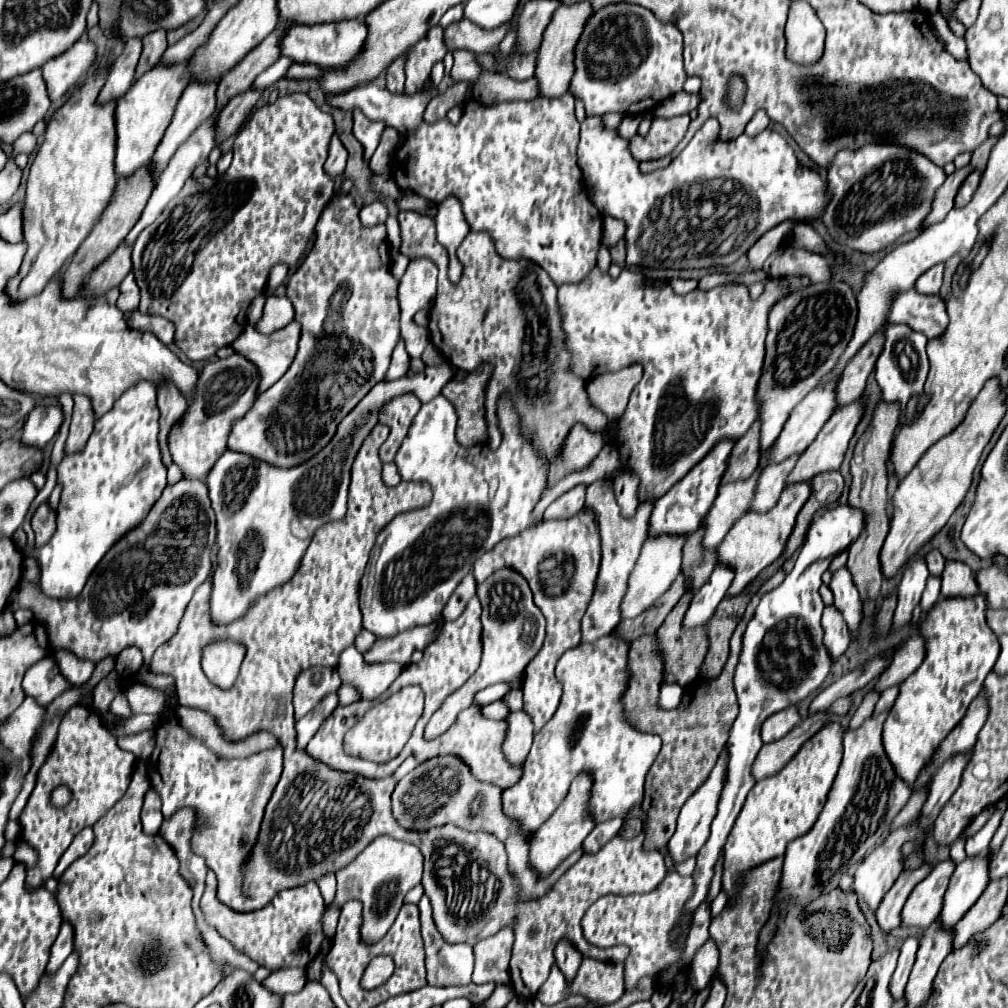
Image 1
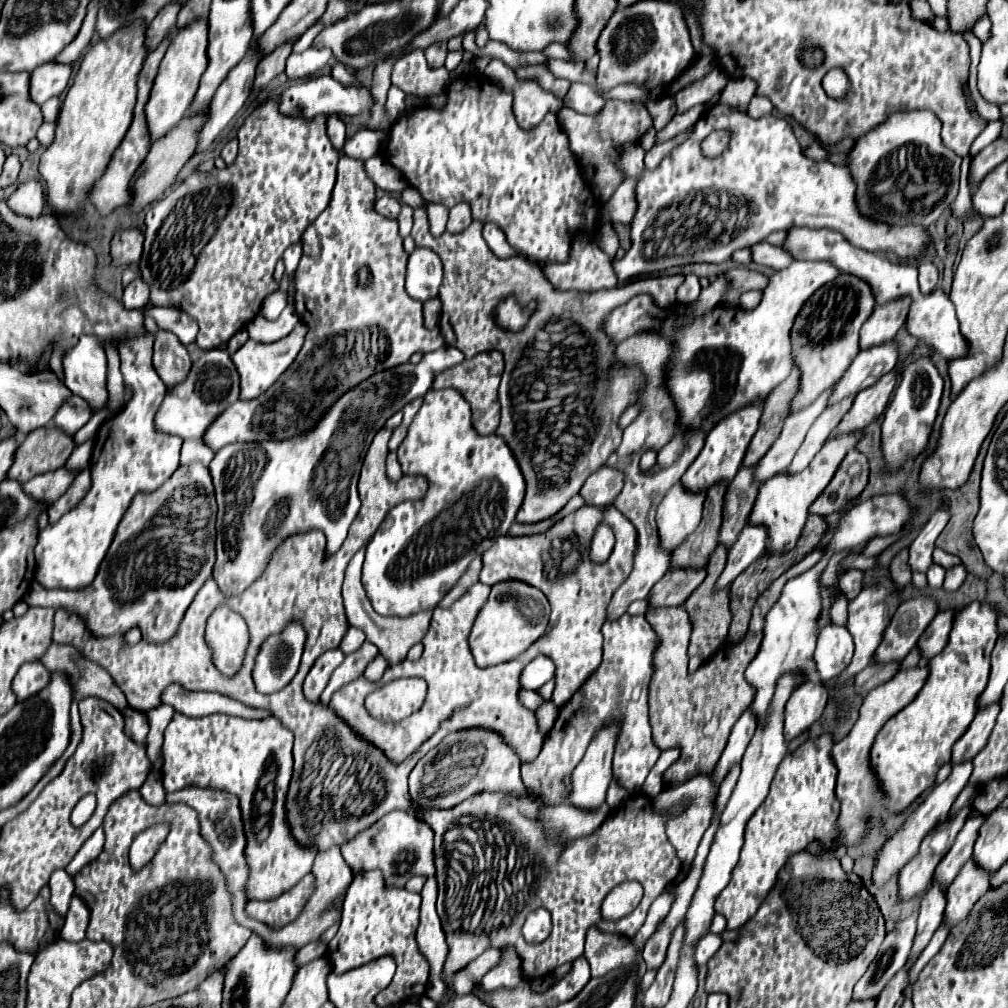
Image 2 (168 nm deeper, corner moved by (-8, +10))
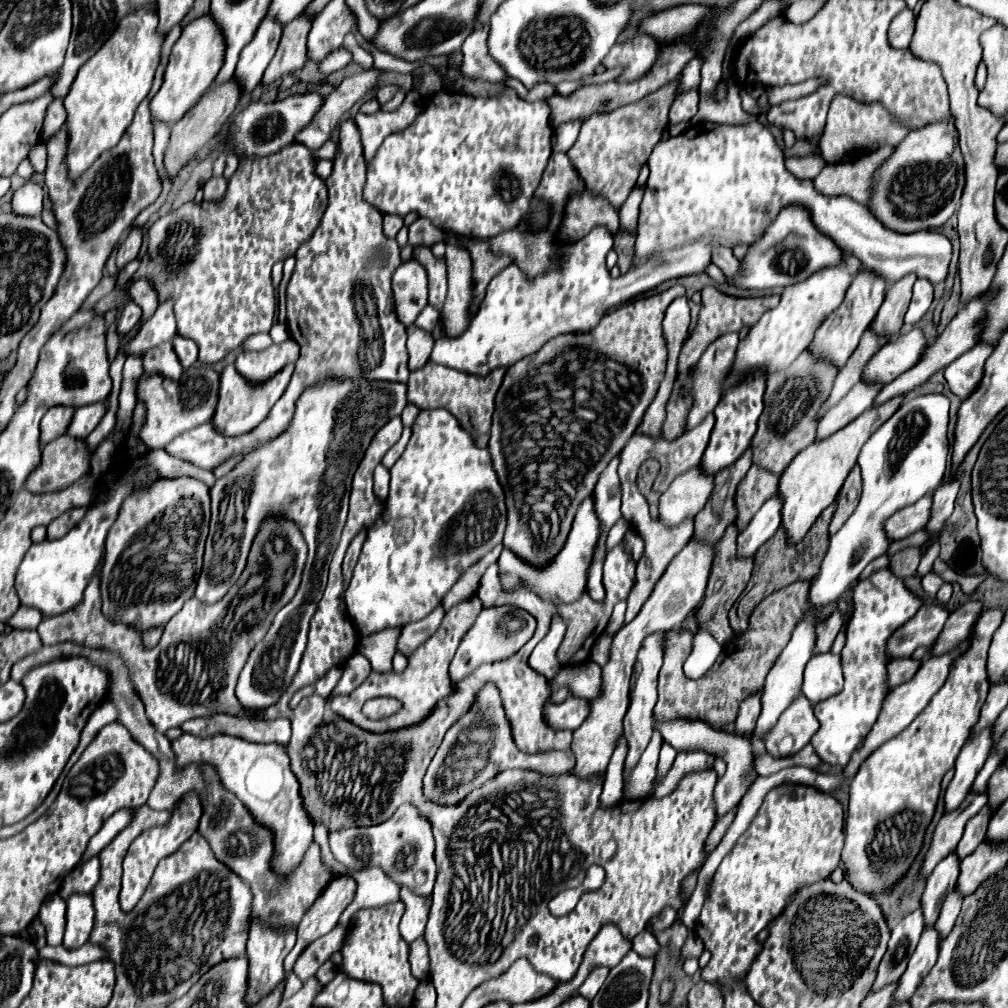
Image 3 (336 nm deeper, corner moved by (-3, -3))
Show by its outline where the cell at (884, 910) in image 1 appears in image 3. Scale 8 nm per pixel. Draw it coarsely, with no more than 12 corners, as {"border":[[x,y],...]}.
{"border":[[968,792],[956,812],[946,812],[922,864],[924,876],[956,850],[966,822],[988,802],[986,792]]}

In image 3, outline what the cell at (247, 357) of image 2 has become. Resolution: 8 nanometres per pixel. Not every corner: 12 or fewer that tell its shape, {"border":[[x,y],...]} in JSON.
{"border":[[294,364],[256,388],[220,374],[216,432],[252,432],[284,394]]}

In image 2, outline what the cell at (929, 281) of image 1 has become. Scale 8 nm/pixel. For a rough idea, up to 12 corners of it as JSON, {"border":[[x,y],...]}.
{"border":[[933,263],[919,265],[919,285],[923,293],[937,287],[939,269]]}

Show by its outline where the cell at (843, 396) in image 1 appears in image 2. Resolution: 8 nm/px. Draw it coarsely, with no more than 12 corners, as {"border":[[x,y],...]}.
{"border":[[909,299],[877,305],[861,327],[859,349],[893,341]]}

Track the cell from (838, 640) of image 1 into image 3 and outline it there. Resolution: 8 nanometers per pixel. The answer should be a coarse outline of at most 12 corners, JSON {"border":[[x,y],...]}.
{"border":[[832,652],[812,656],[802,694],[818,704],[840,692],[842,664]]}

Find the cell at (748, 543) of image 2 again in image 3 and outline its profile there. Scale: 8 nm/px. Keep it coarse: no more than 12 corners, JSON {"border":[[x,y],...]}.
{"border":[[782,496],[762,504],[738,536],[738,556],[754,556],[782,522]]}

